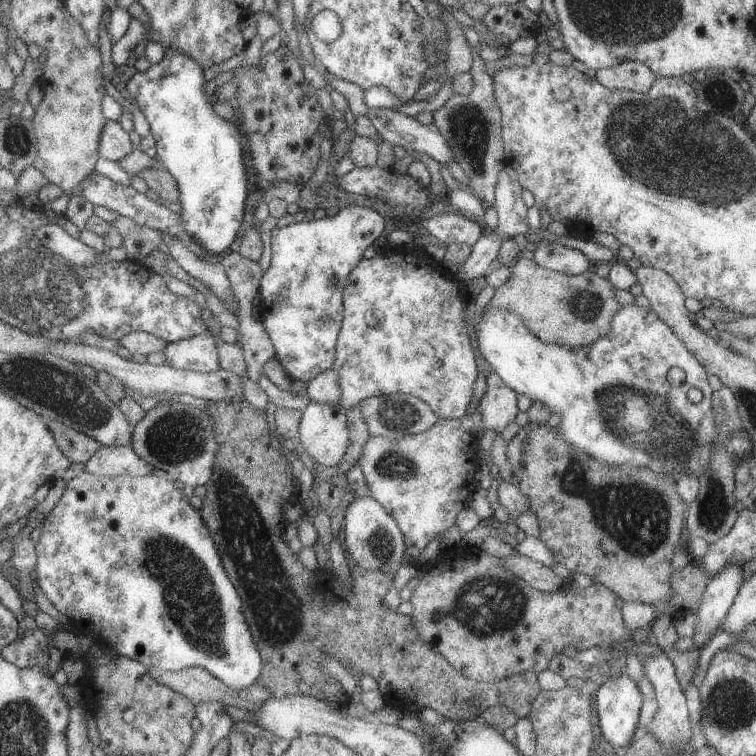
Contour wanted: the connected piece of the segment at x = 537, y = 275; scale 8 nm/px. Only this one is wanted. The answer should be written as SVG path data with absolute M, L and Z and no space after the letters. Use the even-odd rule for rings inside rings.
M521 258L510 271L509 280L496 289L486 309L500 307L518 314L540 340L551 345L577 350L596 343L608 336L613 316L622 308L616 301L612 283L599 277L594 269L570 276L545 269L532 259Z

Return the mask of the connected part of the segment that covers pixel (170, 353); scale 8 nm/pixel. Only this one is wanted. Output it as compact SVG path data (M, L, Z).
M207 329L204 334L193 336L191 339L184 339L182 341L174 341L168 343L162 350L168 364L175 369L184 369L188 371L196 371L199 373L211 373L220 369L218 361L218 350L216 349L216 337Z

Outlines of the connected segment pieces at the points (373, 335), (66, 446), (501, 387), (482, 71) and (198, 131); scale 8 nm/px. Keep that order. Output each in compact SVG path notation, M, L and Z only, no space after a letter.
M385 244L378 249L371 259L362 259L354 270L347 276L343 290L344 320L338 335L336 354L333 368L338 371L342 400L340 404L348 410L354 405L358 405L362 399L376 395L393 395L396 393L411 394L422 399L439 416L440 419L460 419L466 414L472 396L474 396L474 382L478 380L478 364L476 364L476 354L472 349L472 340L468 336L468 330L464 320L464 307L468 300L467 289L462 288L462 283L455 279L455 276L446 266L440 262L430 259L430 256L420 250L420 248L408 249L404 244L395 246Z
M47 421L60 450L73 462L85 464L102 445L94 438L77 430L68 428L58 421Z
M488 370L484 375L487 378L487 390L479 404L483 428L484 431L501 433L509 424L516 422L516 414L519 411L516 403L518 393L494 370Z
M479 47L471 48L471 50L473 61L469 71L474 79L472 92L467 95L454 94L445 105L433 114L433 123L452 149L455 162L468 177L468 188L474 190L476 198L482 202L486 209L494 207L497 180L500 171L506 165L506 158L501 135L501 108L495 97L494 81L486 71L486 60L482 59L478 53Z
M166 49L160 63L150 65L145 72L134 73L127 82L126 95L138 104L147 118L151 133L157 140L157 158L178 183L183 229L196 245L211 255L220 256L236 240L238 228L244 220L244 206L248 198L248 162L247 150L244 150L247 140L235 119L226 121L214 114L212 107L215 103L211 101L209 104L209 96L204 93L204 83L208 78L209 75L193 58L183 52Z

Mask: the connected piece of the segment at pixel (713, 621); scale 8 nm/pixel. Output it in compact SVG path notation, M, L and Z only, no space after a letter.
M732 561L723 566L706 585L701 605L696 614L698 624L693 634L693 641L696 645L706 645L720 630L720 626L725 622L729 608L745 580L742 573L743 566Z

